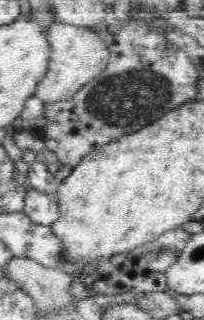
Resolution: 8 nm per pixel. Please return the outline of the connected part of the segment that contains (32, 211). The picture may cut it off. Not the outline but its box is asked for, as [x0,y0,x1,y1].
[22,187,58,226]

